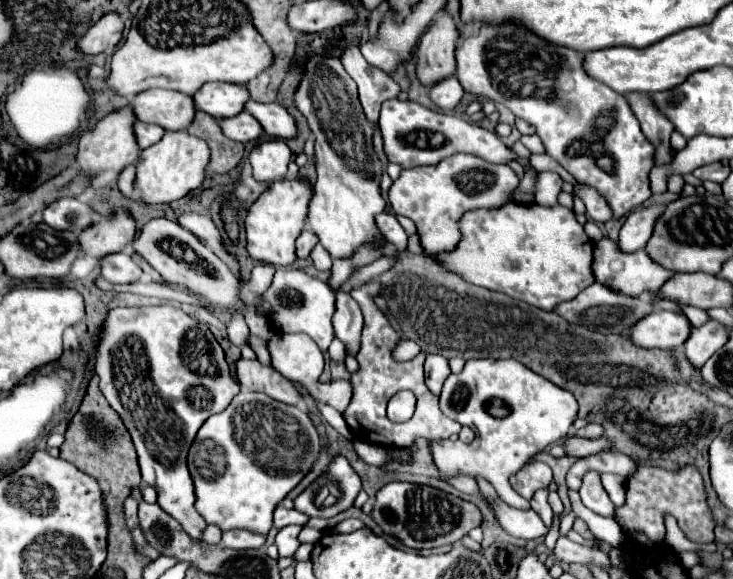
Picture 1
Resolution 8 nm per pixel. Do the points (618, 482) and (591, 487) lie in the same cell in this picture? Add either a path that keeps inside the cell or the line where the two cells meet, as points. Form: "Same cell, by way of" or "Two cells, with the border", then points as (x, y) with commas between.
Two cells, with the border (601, 474), (602, 485), (616, 508)

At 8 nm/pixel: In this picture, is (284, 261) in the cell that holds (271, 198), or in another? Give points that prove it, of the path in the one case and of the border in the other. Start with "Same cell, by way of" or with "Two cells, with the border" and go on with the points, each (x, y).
Same cell, by way of (263, 215), (284, 255)

